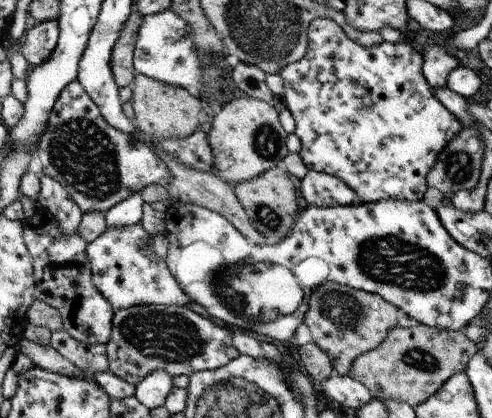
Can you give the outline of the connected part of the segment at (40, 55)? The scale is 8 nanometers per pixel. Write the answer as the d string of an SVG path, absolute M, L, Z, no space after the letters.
M58 19L35 24L26 33L24 43L19 46L22 55L32 66L42 65L51 56L59 38Z

